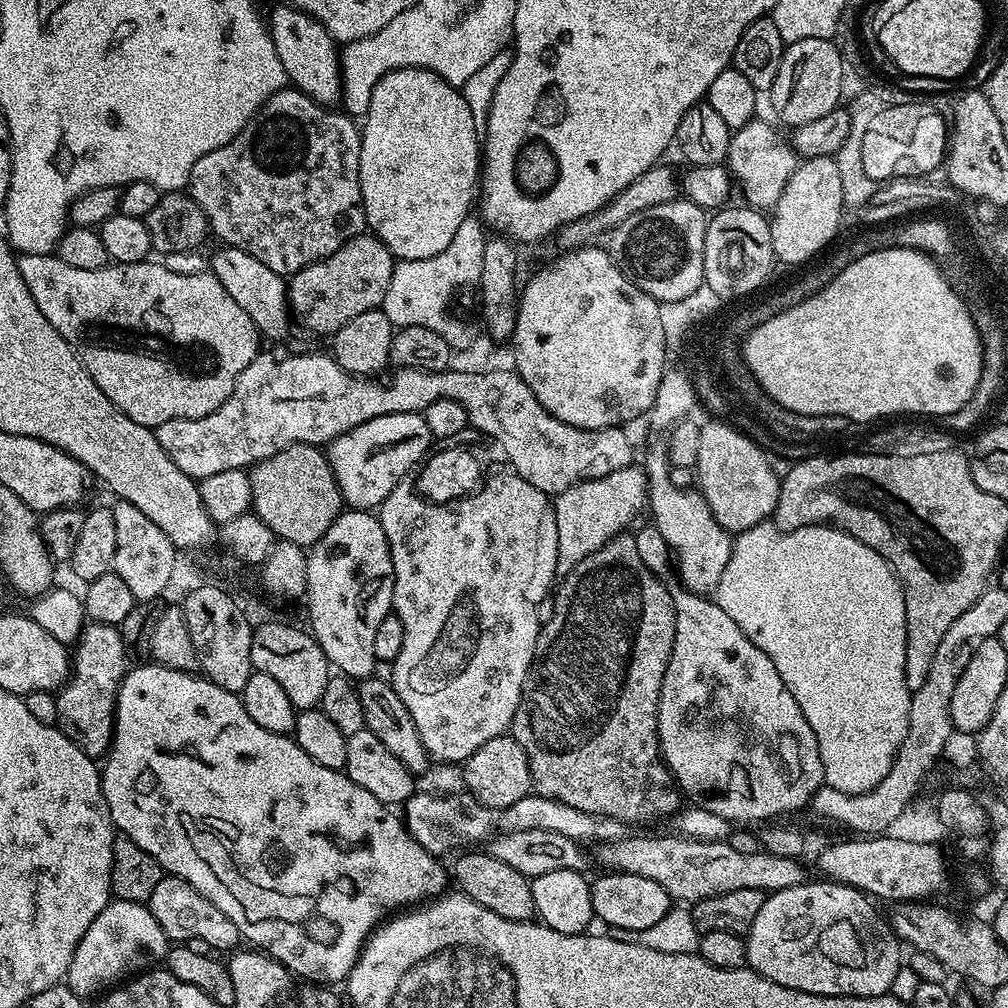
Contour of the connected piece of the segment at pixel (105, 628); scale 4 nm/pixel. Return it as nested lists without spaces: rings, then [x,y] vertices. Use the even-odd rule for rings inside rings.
[[[85,623],[70,652],[67,680],[55,693],[58,714],[55,725],[68,735],[87,756],[100,758],[112,747],[112,730],[116,722],[116,694],[130,670],[130,650],[122,642],[114,624]]]

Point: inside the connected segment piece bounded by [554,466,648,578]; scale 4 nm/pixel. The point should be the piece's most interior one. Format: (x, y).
(589, 514)

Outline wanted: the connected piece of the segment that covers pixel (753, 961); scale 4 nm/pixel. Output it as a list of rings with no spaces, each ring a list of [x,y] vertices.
[[[816,878],[813,884],[805,882],[765,895],[762,910],[758,910],[758,915],[754,917],[754,922],[746,934],[748,941],[747,967],[758,974],[762,974],[770,982],[778,982],[778,986],[786,986],[790,990],[802,990],[806,994],[818,994],[819,996],[887,996],[892,991],[895,975],[898,974],[902,965],[902,959],[900,959],[902,944],[896,933],[892,931],[891,923],[885,917],[883,920],[876,913],[875,906],[877,907],[865,893],[858,891],[857,888],[852,888],[849,884],[837,884],[827,878]]]

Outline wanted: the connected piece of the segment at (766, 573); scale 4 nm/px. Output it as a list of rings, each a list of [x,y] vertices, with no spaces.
[[[765,522],[735,537],[730,562],[726,562],[726,570],[722,570],[722,578],[716,587],[714,599],[718,606],[722,606],[722,610],[726,610],[726,614],[730,614],[730,618],[734,618],[734,622],[738,622],[742,634],[746,634],[746,638],[750,638],[750,642],[754,642],[754,646],[758,646],[758,650],[762,650],[762,654],[766,654],[766,658],[774,662],[774,667],[778,670],[782,682],[786,682],[786,690],[794,694],[794,702],[798,702],[802,714],[806,714],[806,722],[810,722],[810,730],[814,730],[818,738],[824,784],[842,794],[851,796],[874,790],[874,786],[878,786],[878,782],[886,778],[898,754],[898,746],[902,746],[902,738],[908,729],[908,711],[912,701],[912,693],[906,686],[906,674],[904,673],[906,630],[908,629],[904,588],[893,572],[892,565],[882,558],[882,554],[870,550],[870,546],[858,542],[858,538],[846,534],[841,528],[815,524],[784,532],[781,528],[777,528],[775,523]]]

